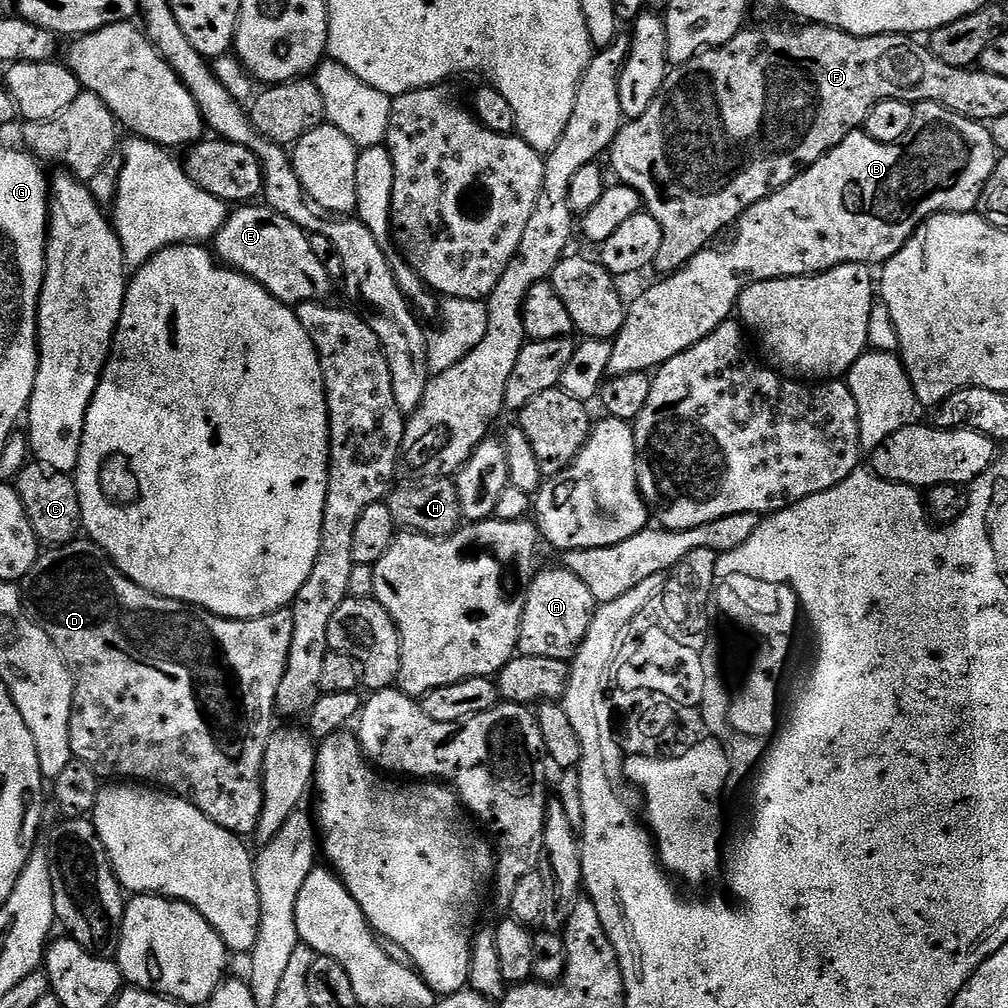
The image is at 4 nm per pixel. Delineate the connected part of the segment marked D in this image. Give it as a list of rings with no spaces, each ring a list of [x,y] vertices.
[[[77,538],[69,544],[49,547],[37,555],[34,566],[26,577],[26,600],[40,627],[64,656],[68,669],[72,671],[72,679],[76,681],[70,714],[70,750],[73,757],[86,762],[86,766],[90,766],[90,770],[94,770],[94,774],[101,778],[112,776],[108,778],[119,778],[124,782],[143,782],[145,785],[170,792],[173,796],[187,797],[194,806],[198,806],[198,810],[202,810],[202,814],[206,814],[206,818],[210,818],[218,826],[230,830],[235,836],[251,837],[262,814],[262,766],[266,742],[274,731],[272,716],[277,715],[278,684],[286,674],[290,642],[294,638],[291,607],[267,612],[257,620],[227,620],[224,616],[215,616],[212,612],[205,612],[203,608],[193,608],[191,604],[183,604],[180,600],[162,598],[150,590],[142,590],[142,586],[119,572],[111,558],[87,538]]]

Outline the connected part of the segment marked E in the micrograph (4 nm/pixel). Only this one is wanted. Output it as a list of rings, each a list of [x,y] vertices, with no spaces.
[[[256,206],[237,207],[215,236],[214,252],[220,263],[258,282],[286,305],[327,301],[331,297],[328,295],[332,292],[334,277],[328,273],[318,254],[314,254],[309,233],[272,208],[252,207]]]

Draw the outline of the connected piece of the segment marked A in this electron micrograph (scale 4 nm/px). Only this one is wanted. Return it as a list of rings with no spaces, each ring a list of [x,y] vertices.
[[[557,566],[545,572],[537,571],[524,597],[524,613],[520,623],[519,655],[538,658],[558,658],[571,661],[590,630],[598,602],[586,582],[568,568]]]

